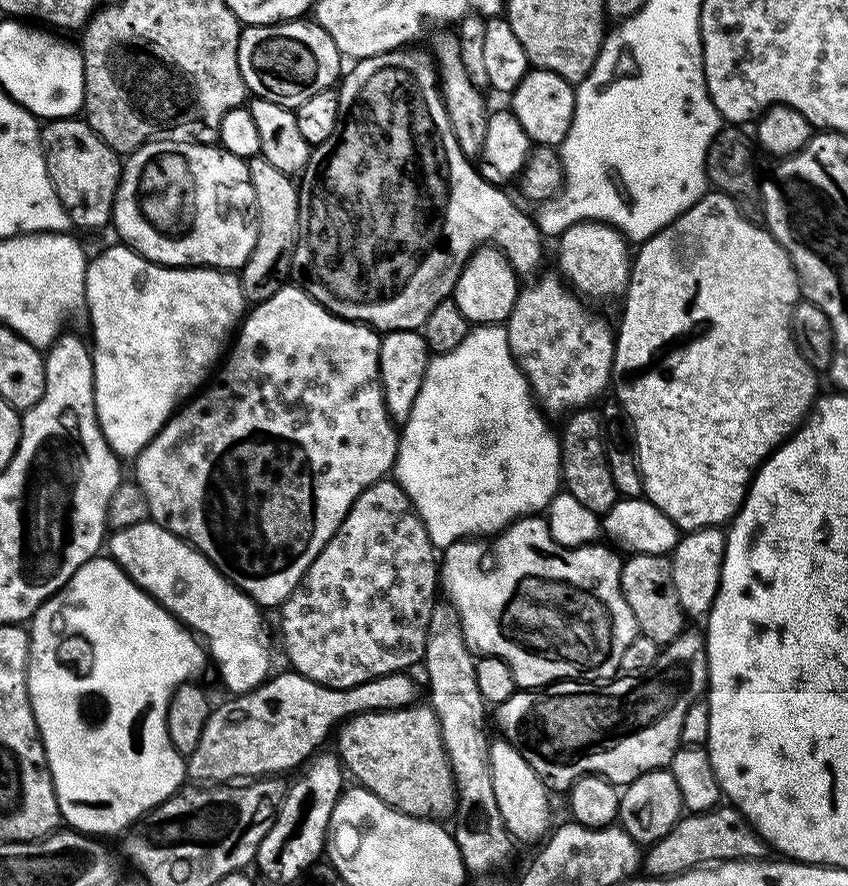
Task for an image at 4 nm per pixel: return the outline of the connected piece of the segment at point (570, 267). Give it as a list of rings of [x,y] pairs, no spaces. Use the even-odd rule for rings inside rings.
[[[599,222],[569,224],[566,231],[559,233],[558,240],[560,240],[559,273],[577,293],[585,292],[588,296],[612,296],[615,292],[620,294],[627,289],[630,275],[630,248],[628,252],[630,244],[624,233],[617,228]]]

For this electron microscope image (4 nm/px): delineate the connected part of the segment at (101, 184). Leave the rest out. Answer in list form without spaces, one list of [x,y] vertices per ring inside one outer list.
[[[52,118],[40,129],[40,144],[44,147],[44,161],[50,182],[64,209],[70,214],[73,225],[80,228],[100,228],[112,219],[112,203],[120,185],[121,157],[100,137],[83,118]]]

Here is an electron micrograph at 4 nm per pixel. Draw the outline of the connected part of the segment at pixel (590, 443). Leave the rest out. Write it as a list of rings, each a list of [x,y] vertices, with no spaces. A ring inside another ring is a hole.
[[[576,410],[563,421],[564,433],[559,433],[560,442],[560,475],[563,487],[586,510],[597,514],[605,514],[618,501],[618,493],[614,486],[614,478],[610,474],[610,466],[606,455],[606,444],[603,444],[604,432],[600,429],[600,420],[592,410]]]

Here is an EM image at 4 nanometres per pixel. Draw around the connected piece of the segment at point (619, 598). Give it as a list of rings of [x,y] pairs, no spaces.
[[[533,514],[521,516],[513,524],[509,524],[502,532],[497,532],[491,538],[469,538],[458,540],[449,548],[443,549],[442,559],[438,564],[438,580],[442,585],[442,592],[449,596],[451,607],[456,609],[457,618],[460,620],[460,629],[464,640],[473,653],[480,656],[497,656],[510,666],[516,679],[517,689],[540,690],[543,684],[552,684],[555,680],[608,680],[612,675],[620,672],[622,654],[626,646],[634,642],[638,635],[634,610],[626,606],[626,598],[620,589],[620,566],[622,556],[619,551],[611,547],[603,548],[603,543],[584,544],[581,548],[564,548],[554,538],[548,529],[548,521],[543,515]]]

